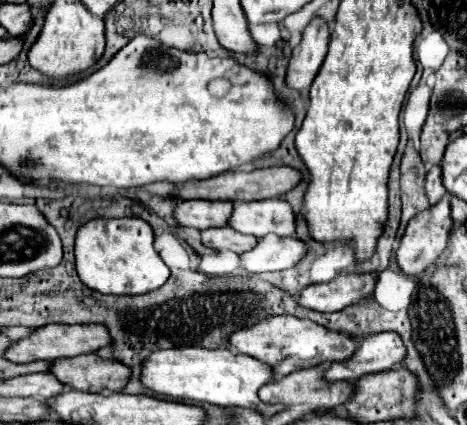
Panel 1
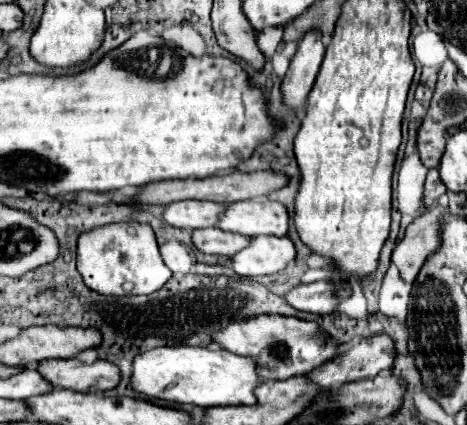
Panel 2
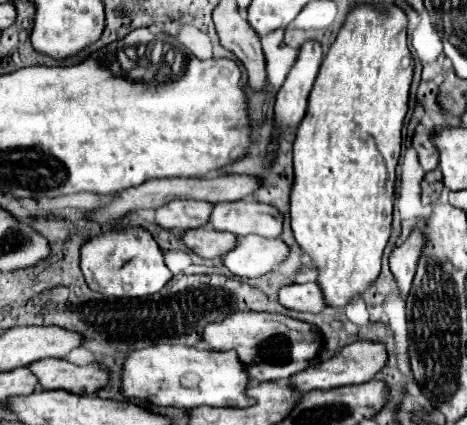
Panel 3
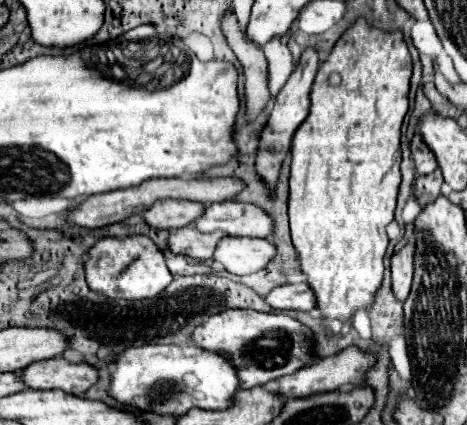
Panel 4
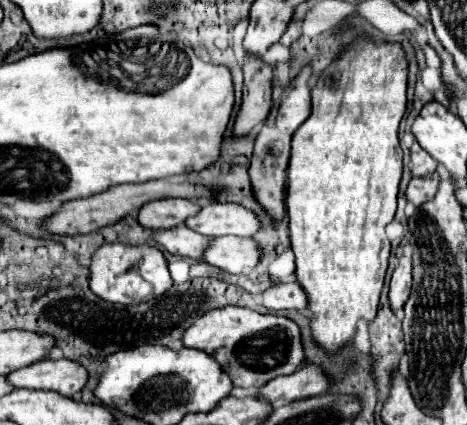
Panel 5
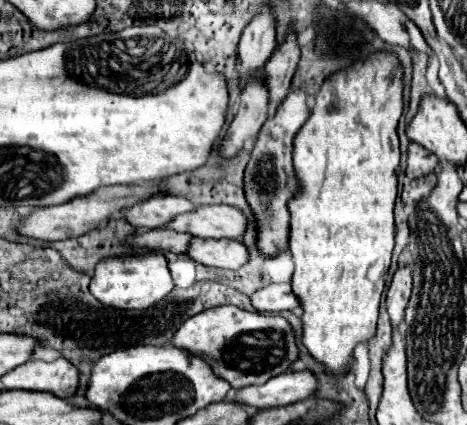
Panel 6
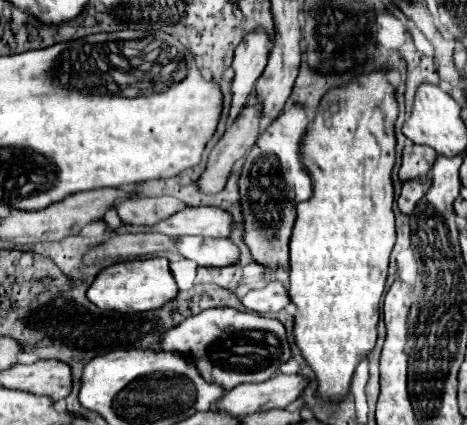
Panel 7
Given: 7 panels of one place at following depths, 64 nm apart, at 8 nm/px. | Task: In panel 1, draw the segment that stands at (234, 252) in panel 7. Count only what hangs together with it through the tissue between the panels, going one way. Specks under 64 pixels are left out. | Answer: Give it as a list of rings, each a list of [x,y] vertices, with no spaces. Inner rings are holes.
[[[262,236],[256,248],[244,252],[240,256],[242,268],[250,274],[276,272],[296,266],[296,262],[306,254],[306,244],[296,238],[280,238],[280,236]]]

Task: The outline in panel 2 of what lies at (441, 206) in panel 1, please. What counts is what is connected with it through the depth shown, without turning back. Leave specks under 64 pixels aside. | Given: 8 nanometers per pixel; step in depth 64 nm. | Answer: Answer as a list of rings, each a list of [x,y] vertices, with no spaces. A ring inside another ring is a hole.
[[[432,208],[430,212],[416,218],[408,228],[404,240],[392,252],[392,264],[400,270],[400,278],[412,284],[424,260],[440,244],[440,214],[444,208]]]

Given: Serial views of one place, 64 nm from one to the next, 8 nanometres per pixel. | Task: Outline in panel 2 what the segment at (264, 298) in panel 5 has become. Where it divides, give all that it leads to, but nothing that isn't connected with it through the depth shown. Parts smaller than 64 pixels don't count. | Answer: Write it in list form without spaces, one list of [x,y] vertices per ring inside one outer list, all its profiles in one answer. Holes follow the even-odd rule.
[[[324,280],[324,282],[312,282],[312,284],[300,284],[290,288],[284,294],[284,300],[302,312],[312,312],[312,314],[330,314],[334,312],[334,308],[352,294],[352,288],[344,288],[340,290],[340,294],[336,296],[332,292],[332,286]]]

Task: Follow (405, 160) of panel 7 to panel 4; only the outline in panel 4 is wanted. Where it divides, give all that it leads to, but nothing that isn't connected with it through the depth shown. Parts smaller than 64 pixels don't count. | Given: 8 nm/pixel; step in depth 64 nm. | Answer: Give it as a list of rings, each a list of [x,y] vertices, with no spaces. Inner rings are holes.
[[[418,134],[412,138],[410,148],[412,148],[412,158],[414,158],[418,174],[430,174],[438,168],[434,154],[428,150],[428,146],[422,142],[422,138]]]

